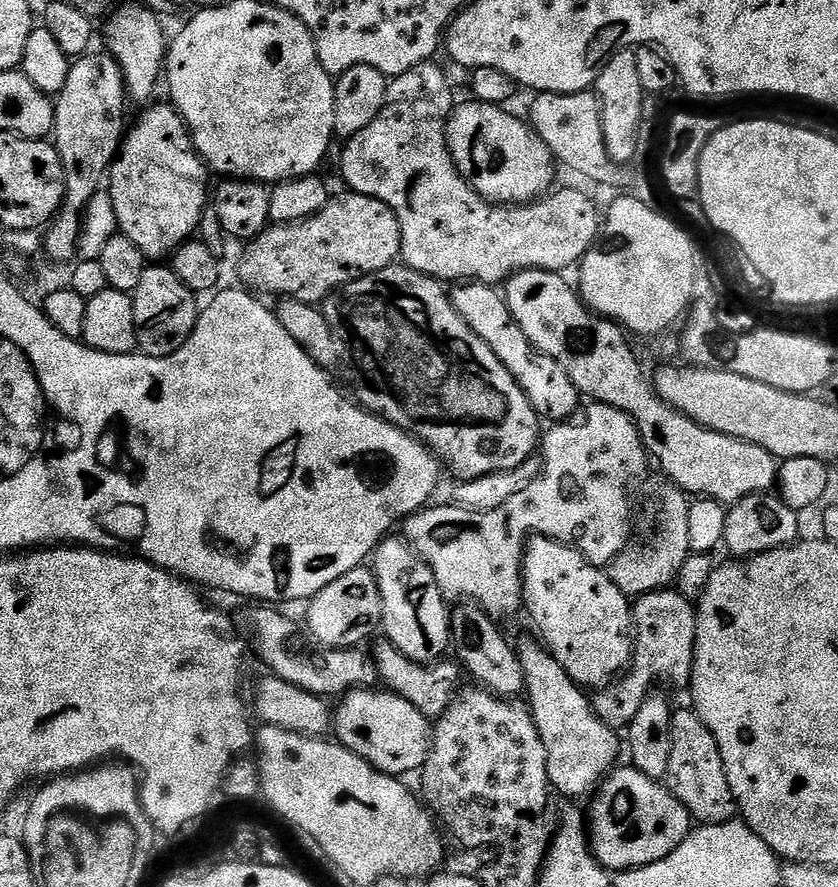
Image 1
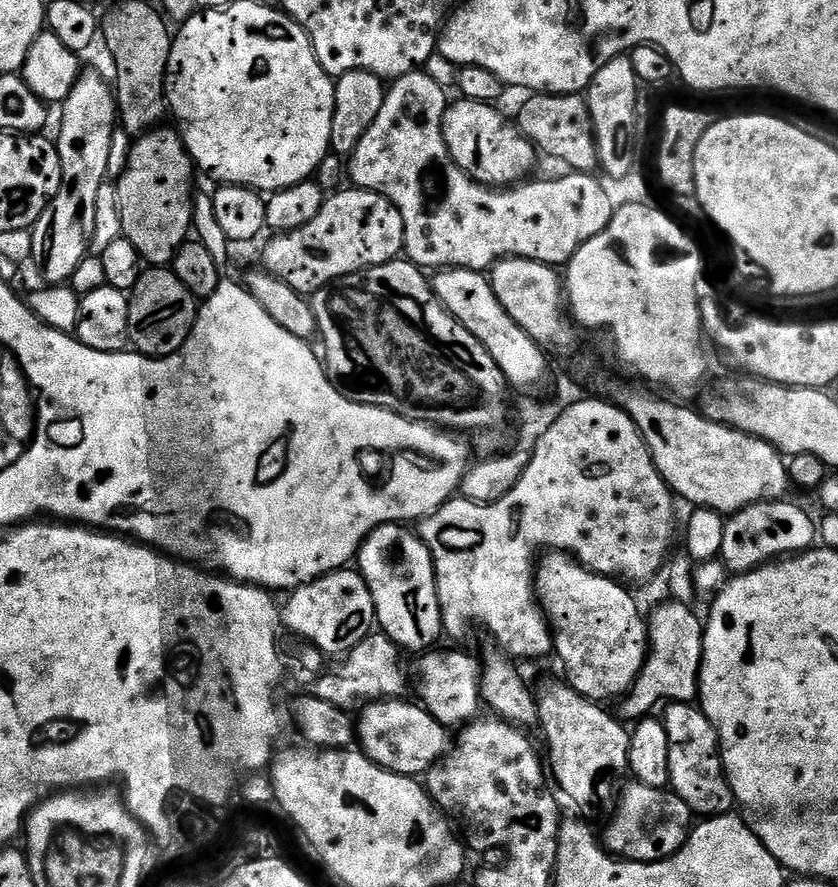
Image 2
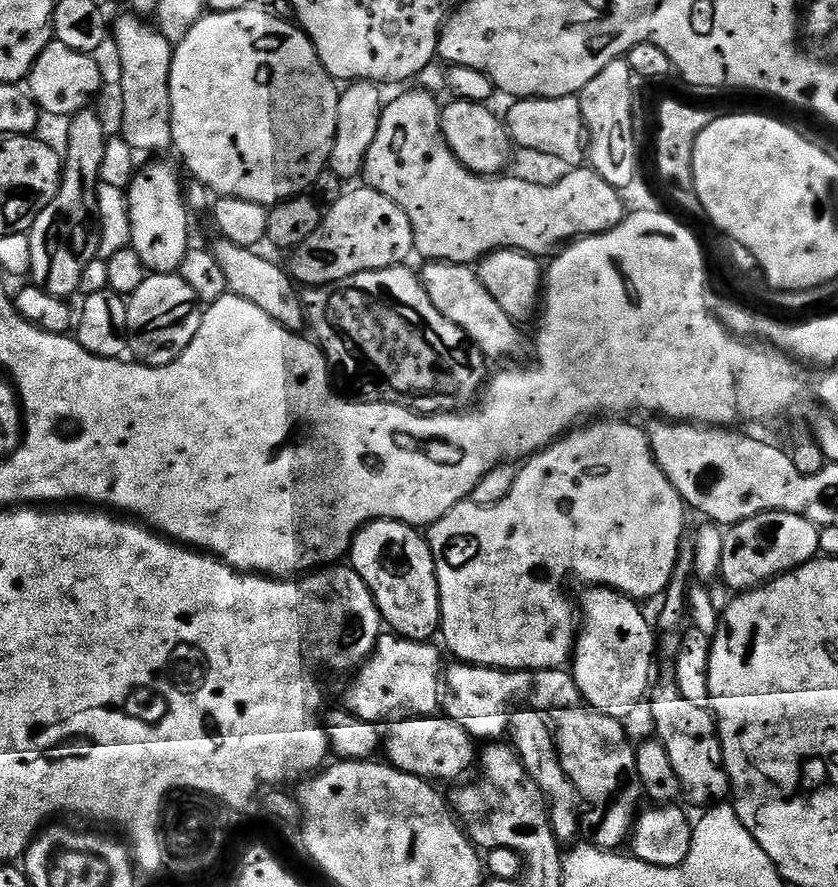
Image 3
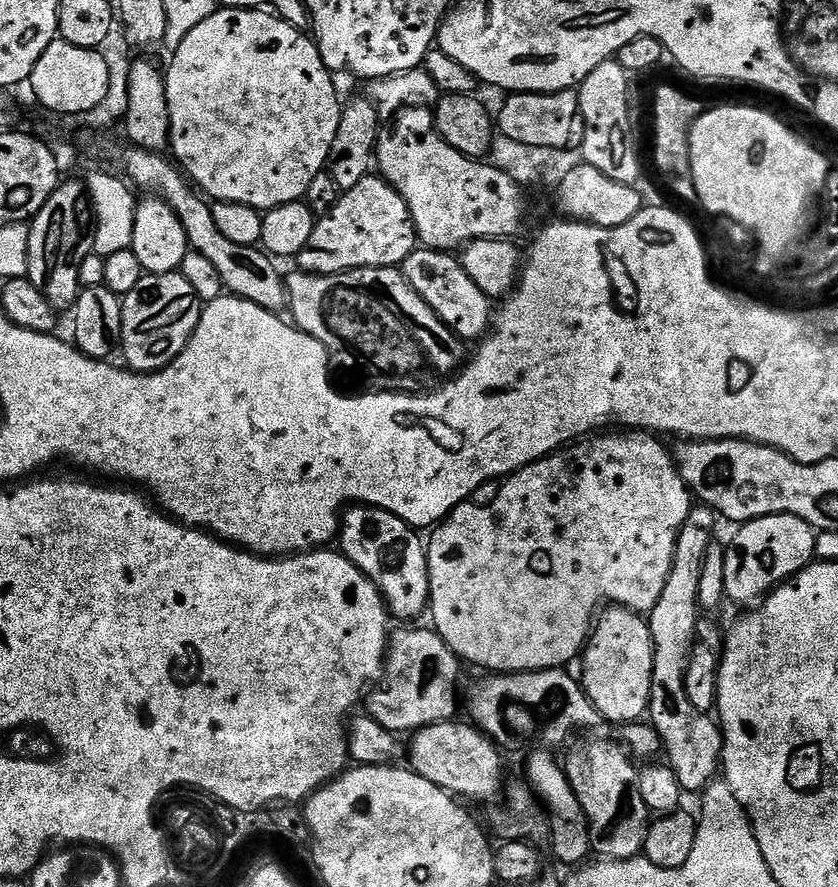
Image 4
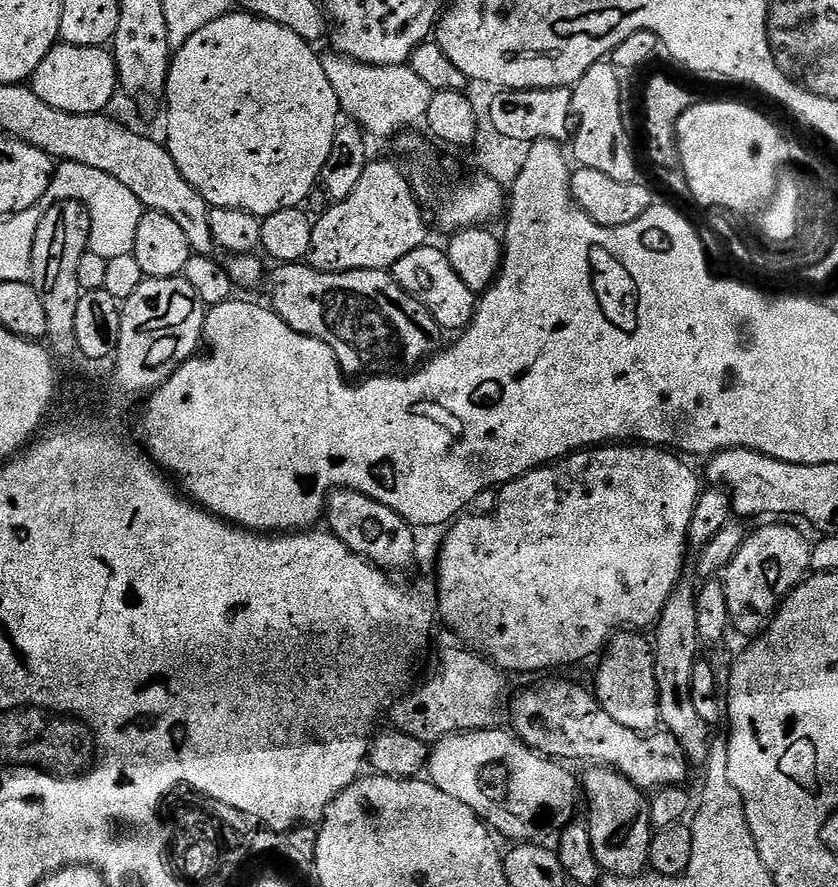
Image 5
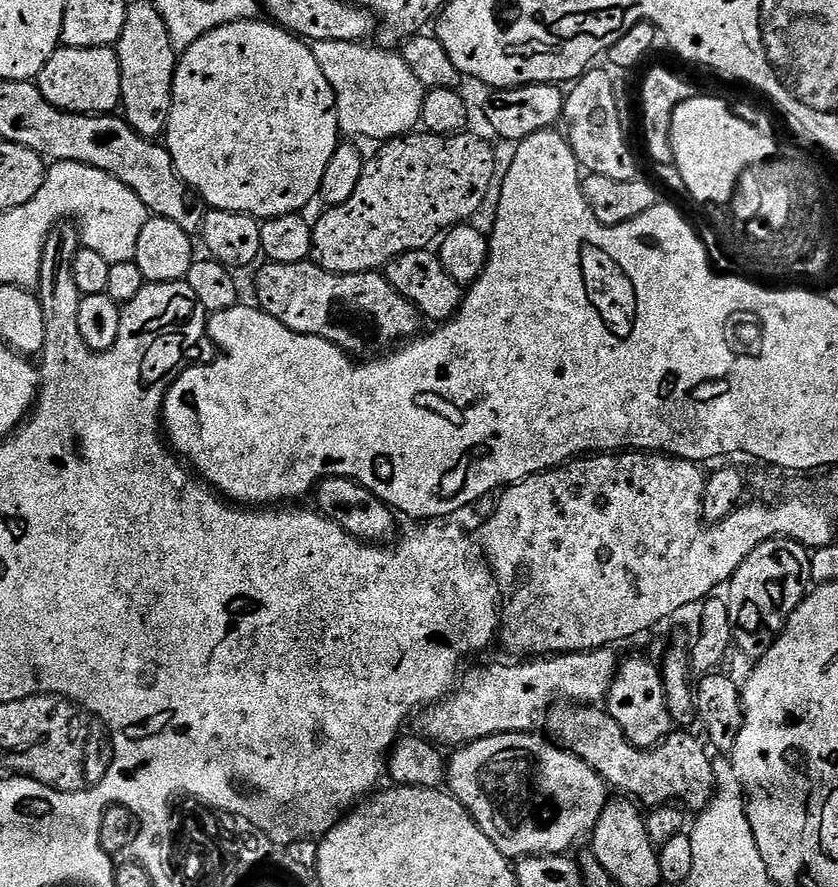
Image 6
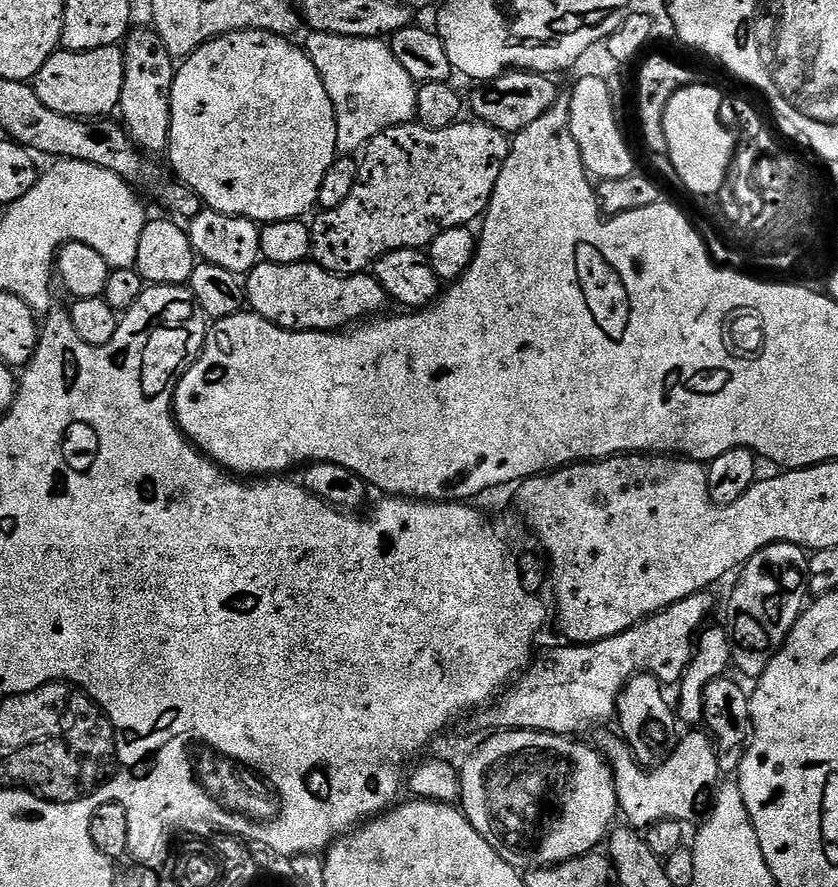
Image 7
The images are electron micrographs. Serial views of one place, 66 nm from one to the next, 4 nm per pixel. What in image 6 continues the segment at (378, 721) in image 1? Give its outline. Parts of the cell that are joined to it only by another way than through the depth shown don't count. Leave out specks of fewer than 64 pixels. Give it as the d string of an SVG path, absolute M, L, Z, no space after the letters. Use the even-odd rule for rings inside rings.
M530 732L487 736L478 742L465 744L463 748L455 749L446 764L447 791L451 792L458 802L462 802L462 806L467 808L469 814L474 818L474 822L482 830L482 834L486 834L486 838L490 838L490 842L494 842L494 846L498 846L500 853L503 856L507 856L509 861L512 862L521 860L523 856L563 856L571 853L573 851L571 848L579 840L587 841L591 837L592 831L596 828L598 818L602 814L602 810L608 805L610 799L608 785L605 784L603 778L589 764L582 762L582 758L578 758L574 753L561 748L559 744L551 739L545 738L543 735L541 736L540 734Z

